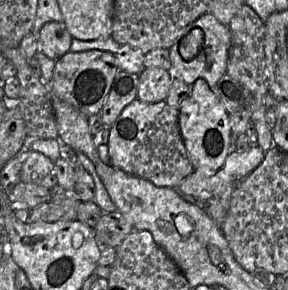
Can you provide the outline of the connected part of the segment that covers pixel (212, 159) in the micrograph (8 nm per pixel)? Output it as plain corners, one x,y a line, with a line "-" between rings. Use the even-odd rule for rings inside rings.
204,79
194,82
189,98
179,109
179,130
195,169
215,171
224,165
231,139
230,115

